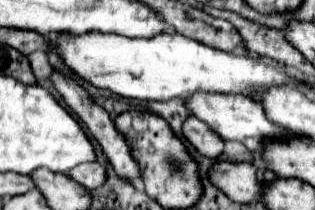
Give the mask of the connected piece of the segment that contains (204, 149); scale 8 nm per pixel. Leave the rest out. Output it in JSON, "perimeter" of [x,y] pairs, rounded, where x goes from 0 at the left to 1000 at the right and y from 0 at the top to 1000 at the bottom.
{"perimeter":[[[597,552],[597,571],[578,600],[578,638],[597,657],[603,686],[622,695],[622,714],[641,743],[692,752],[711,724],[711,667],[686,648],[686,629],[673,629],[660,590],[629,571],[622,552]]]}

